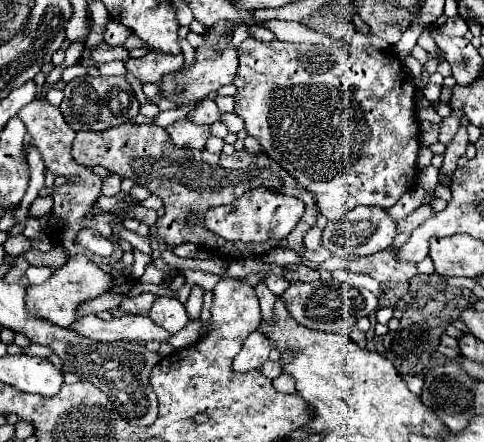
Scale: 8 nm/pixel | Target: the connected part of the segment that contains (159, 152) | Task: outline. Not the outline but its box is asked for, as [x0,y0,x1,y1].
[72,124,318,258]

